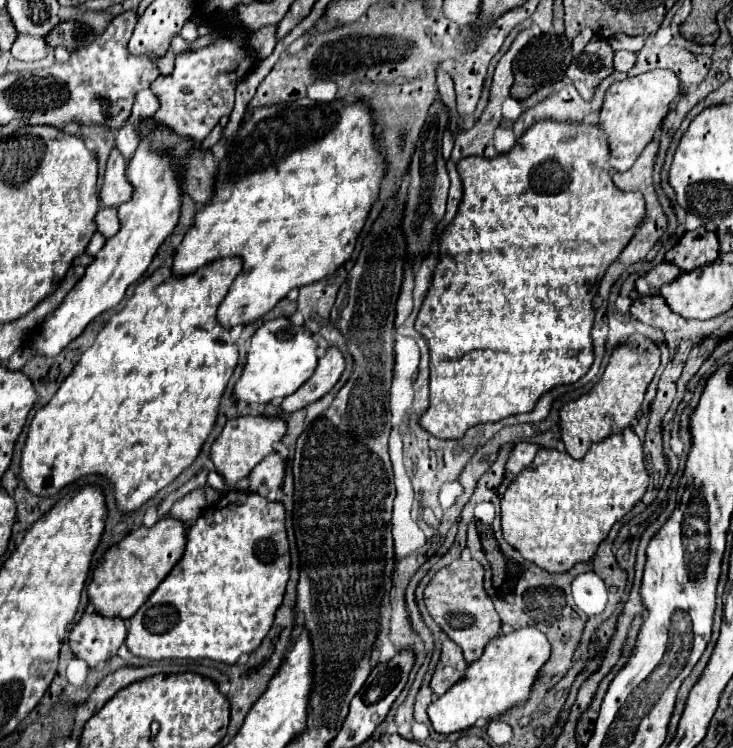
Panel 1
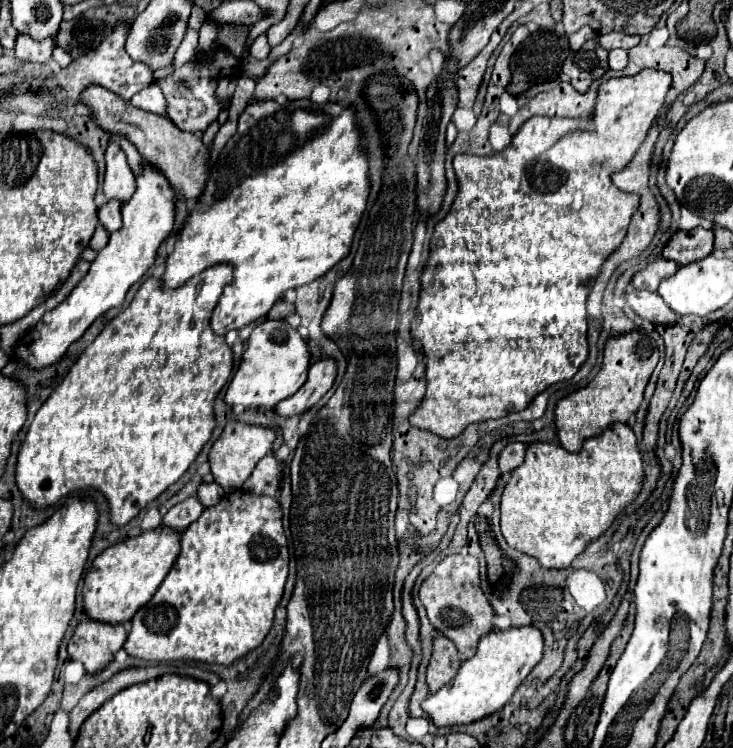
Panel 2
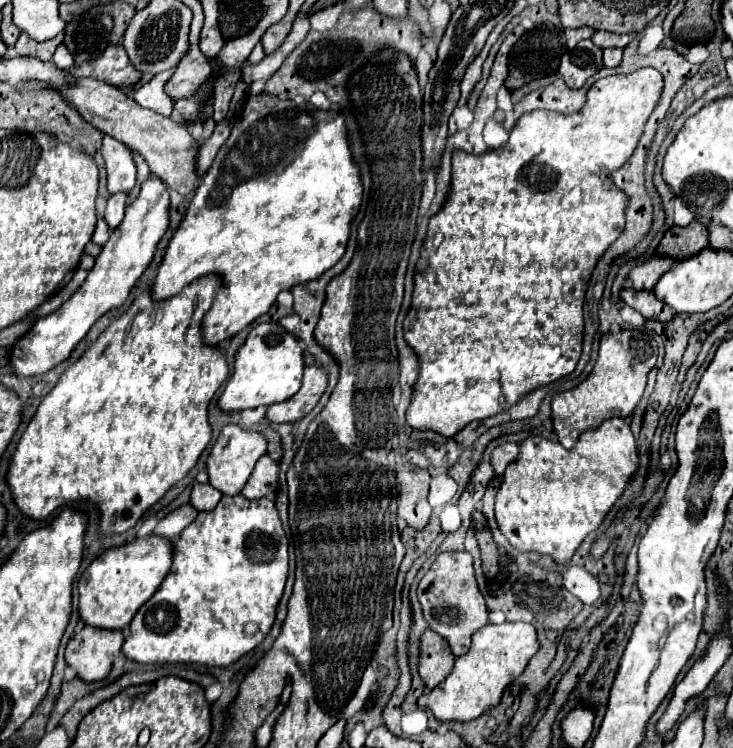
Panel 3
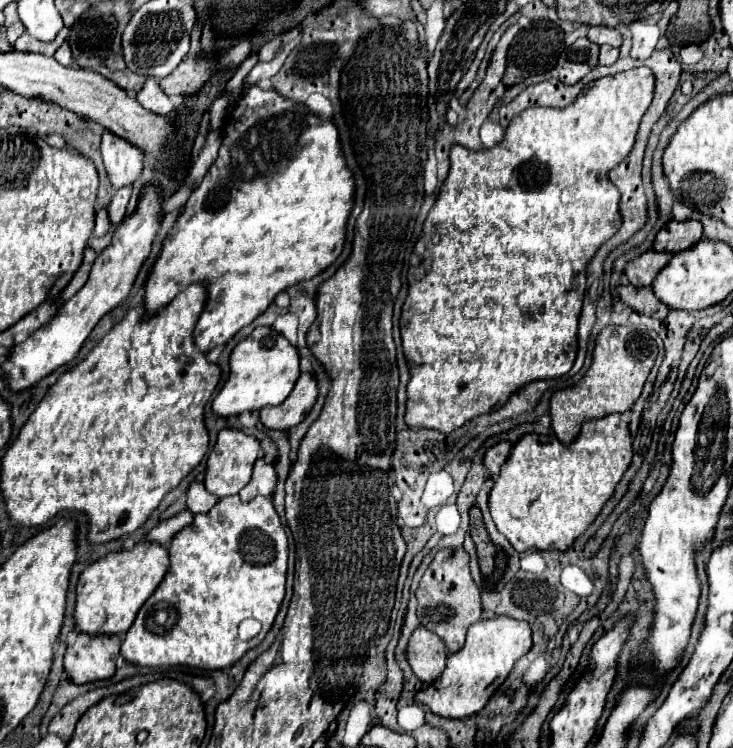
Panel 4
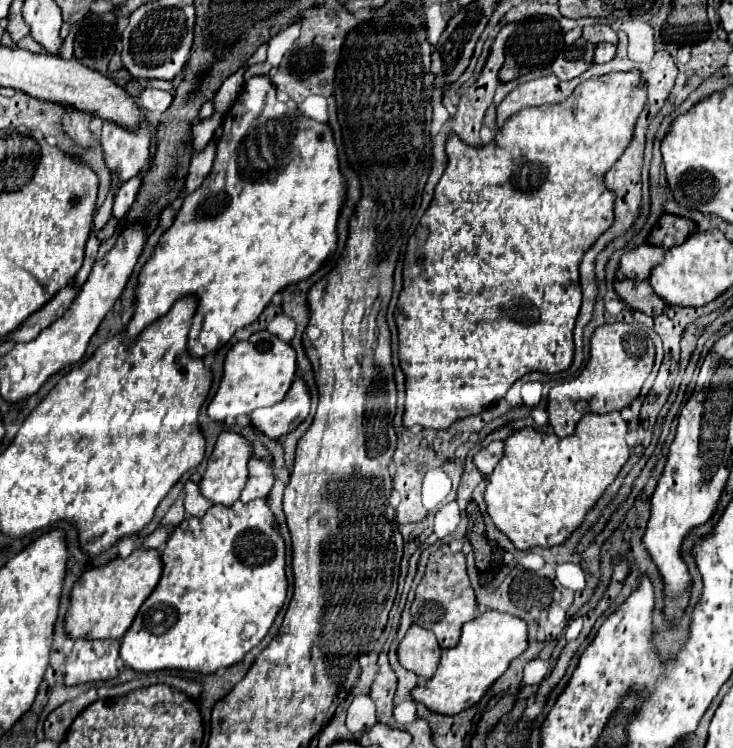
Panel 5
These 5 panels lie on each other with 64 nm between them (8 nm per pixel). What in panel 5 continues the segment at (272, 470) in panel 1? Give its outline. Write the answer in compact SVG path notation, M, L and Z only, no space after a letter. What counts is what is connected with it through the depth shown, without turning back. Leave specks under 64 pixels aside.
M252 458L248 462L248 482L244 486L240 500L250 502L256 498L266 498L272 484L274 484L274 472L272 472L270 464L266 464L258 458Z

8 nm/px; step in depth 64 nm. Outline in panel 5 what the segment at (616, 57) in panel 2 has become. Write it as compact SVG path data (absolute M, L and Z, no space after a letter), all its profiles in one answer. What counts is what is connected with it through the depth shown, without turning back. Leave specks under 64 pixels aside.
M598 44L594 50L594 62L596 64L604 64L608 60L612 60L612 56L616 54L616 46L614 44Z

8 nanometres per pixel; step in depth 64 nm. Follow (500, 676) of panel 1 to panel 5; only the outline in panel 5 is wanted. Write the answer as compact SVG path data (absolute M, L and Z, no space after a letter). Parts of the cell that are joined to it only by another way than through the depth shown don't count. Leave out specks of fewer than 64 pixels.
M486 610L462 626L458 644L442 652L436 674L424 684L418 684L412 690L412 698L428 706L432 712L446 716L460 714L482 700L486 690L508 670L510 662L518 658L526 646L528 634L524 620L512 614Z

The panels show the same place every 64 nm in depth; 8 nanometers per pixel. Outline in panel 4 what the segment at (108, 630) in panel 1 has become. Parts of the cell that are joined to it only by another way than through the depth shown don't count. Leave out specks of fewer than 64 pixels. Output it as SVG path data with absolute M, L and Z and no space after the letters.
M80 632L64 656L64 670L70 682L86 684L112 678L120 644L120 636L84 636L84 632Z

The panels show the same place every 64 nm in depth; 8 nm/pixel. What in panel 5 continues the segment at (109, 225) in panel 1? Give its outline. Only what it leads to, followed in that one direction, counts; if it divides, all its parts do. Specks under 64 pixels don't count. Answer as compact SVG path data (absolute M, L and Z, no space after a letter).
M134 176L130 178L128 182L124 182L120 186L120 190L116 192L116 200L114 200L114 216L120 220L124 218L124 214L130 210L130 206L134 204L136 196L138 196L138 190L142 186L142 176Z

